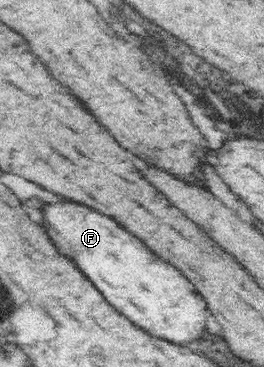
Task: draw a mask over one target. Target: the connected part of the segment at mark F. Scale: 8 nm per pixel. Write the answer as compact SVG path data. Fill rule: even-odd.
M45 203L41 211L41 225L53 247L75 263L111 307L157 337L175 343L201 337L205 327L205 301L175 267L155 257L141 239L125 231L113 217L81 203Z

